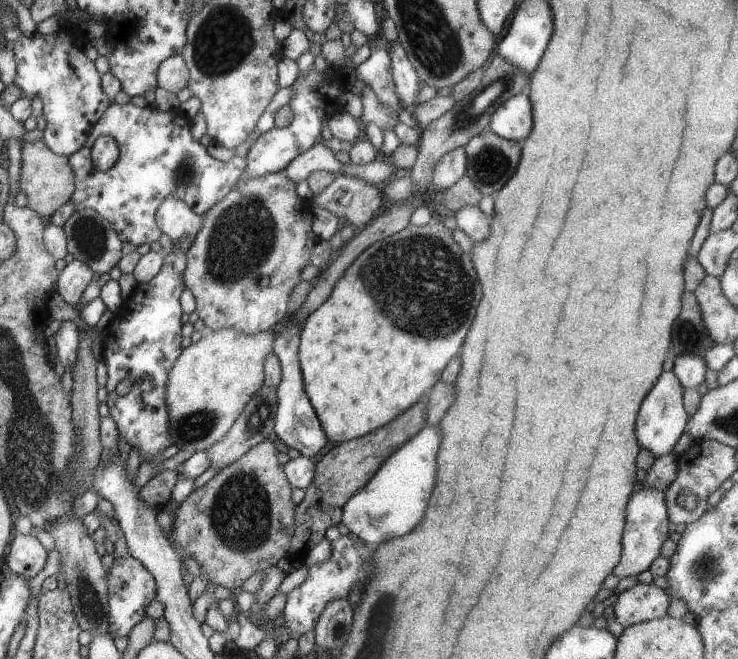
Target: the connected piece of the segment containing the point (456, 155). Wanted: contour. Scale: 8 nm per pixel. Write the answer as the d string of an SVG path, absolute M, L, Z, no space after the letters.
M457 147L443 154L439 162L433 168L431 176L432 189L446 189L455 184L463 175L467 168L467 156L463 147Z

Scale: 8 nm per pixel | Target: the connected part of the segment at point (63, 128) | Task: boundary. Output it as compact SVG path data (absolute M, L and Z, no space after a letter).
M71 23L56 35L34 32L29 37L22 34L12 42L16 66L13 84L21 90L20 96L23 98L41 100L42 114L46 120L43 142L51 152L66 157L83 146L93 125L112 103L112 99L101 90L101 75L95 70L93 61L82 53L86 42L86 36Z

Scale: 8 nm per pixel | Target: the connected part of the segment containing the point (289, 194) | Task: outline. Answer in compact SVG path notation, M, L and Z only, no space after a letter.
M277 171L249 180L238 180L233 188L201 215L201 228L193 244L185 251L186 267L183 284L195 301L195 311L203 321L205 331L235 328L243 334L257 334L276 329L289 314L287 300L294 294L299 272L310 263L309 254L318 236L312 231L311 202L295 193L295 184Z

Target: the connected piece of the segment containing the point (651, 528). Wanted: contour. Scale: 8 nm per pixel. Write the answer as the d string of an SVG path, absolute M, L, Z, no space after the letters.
M642 487L629 496L625 508L625 528L621 540L621 556L613 567L612 574L622 579L647 570L649 564L659 556L661 544L668 538L668 512L665 504L665 493L661 490L649 490Z

